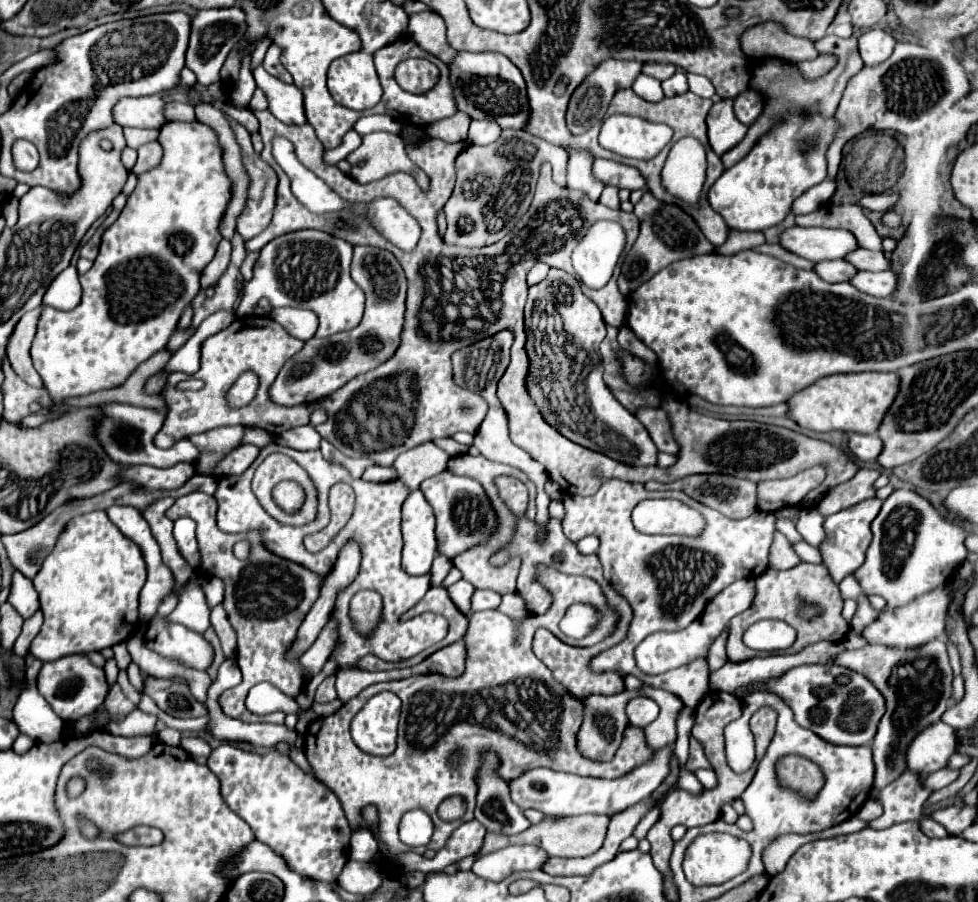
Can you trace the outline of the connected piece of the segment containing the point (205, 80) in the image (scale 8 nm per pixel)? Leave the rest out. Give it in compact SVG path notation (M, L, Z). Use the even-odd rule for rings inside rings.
M236 7L198 11L192 17L190 45L188 45L188 51L186 51L186 67L196 73L198 83L210 85L210 83L218 81L218 73L220 73L220 67L222 67L226 55L240 41L244 31L246 31L244 13L242 13L242 9L236 9Z

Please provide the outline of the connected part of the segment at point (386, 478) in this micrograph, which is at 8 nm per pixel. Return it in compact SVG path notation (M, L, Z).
M378 465L369 466L362 475L364 481L372 483L385 483L397 478L396 469L392 467L381 467Z

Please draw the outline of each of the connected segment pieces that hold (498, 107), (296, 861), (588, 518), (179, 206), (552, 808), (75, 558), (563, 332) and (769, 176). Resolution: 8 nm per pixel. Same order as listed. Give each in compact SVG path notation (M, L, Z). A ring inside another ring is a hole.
M458 51L450 67L450 85L454 89L456 109L470 119L492 119L502 129L522 129L528 117L526 85L518 67L502 53L494 51Z
M220 745L208 757L208 767L212 773L216 773L216 777L222 783L222 797L228 803L228 807L236 815L240 815L250 825L256 839L266 843L274 853L278 853L294 873L326 883L338 879L340 871L348 861L350 825L338 797L328 787L324 787L314 777L306 775L296 763L292 763L290 757L282 757L274 751L258 755L230 745Z
M620 479L604 481L608 481L610 487L602 483L598 493L592 497L566 495L562 499L566 507L566 521L562 523L566 537L574 543L588 535L600 539L598 559L604 567L604 577L620 595L628 599L634 611L628 637L620 645L596 655L590 661L590 669L594 673L616 671L620 675L636 675L650 687L678 695L684 701L684 705L694 709L708 693L710 673L706 659L700 659L700 663L678 667L674 671L666 671L662 675L646 675L636 667L634 649L638 647L638 643L642 643L642 639L646 639L652 633L686 629L692 621L696 621L702 615L712 597L716 597L724 587L732 585L734 581L762 575L768 569L768 549L776 531L776 517L774 513L756 511L746 519L728 519L722 513L694 501L682 491L646 491L640 483L626 483ZM658 497L678 499L690 505L692 509L698 509L706 521L706 529L698 537L658 537L638 533L632 525L632 509L644 499Z
M194 121L194 123L164 123L162 129L160 129L160 137L158 137L160 145L164 147L164 157L160 161L158 167L146 171L146 173L140 173L138 175L138 185L136 189L130 193L120 217L104 231L102 235L102 243L100 243L100 253L92 265L92 269L84 275L80 275L80 281L82 281L82 301L78 307L74 307L72 311L60 311L60 309L54 309L54 307L44 307L42 315L40 315L40 321L38 321L38 333L34 337L34 343L32 343L32 361L34 361L34 369L40 373L50 397L54 403L60 403L64 397L76 397L76 395L88 395L88 393L94 393L94 391L100 391L100 389L110 389L110 387L118 387L126 381L126 377L136 369L136 365L140 365L142 361L146 361L150 355L154 355L156 351L164 349L170 335L174 333L176 329L176 323L180 319L180 313L186 305L192 303L192 299L198 295L200 291L200 275L204 271L204 267L212 261L214 253L216 253L216 247L218 247L218 241L222 239L220 233L218 233L218 221L226 209L226 203L230 199L230 179L226 177L224 173L224 167L222 167L222 153L220 153L220 147L218 147L218 141L216 141L216 133Z
M672 747L660 749L652 761L636 767L632 773L620 779L598 779L598 777L582 777L582 775L572 775L552 769L530 769L528 773L508 781L510 795L512 801L522 811L538 809L544 815L582 815L582 813L614 815L646 799L664 781L664 777L670 773L668 767L670 755L672 755Z
M92 511L82 517L74 517L60 533L56 547L44 559L42 569L34 577L34 587L40 595L40 607L44 611L44 625L32 641L30 653L40 661L56 661L64 655L102 651L132 639L140 625L138 595L146 581L146 565L142 551L118 527L108 519L106 511Z
M550 269L542 283L530 287L524 327L526 353L530 359L526 389L544 421L570 441L626 465L654 463L654 443L644 425L610 393L602 381L598 345L606 335L604 317L596 303L582 293L580 283L566 271Z
M796 115L772 129L738 165L726 169L708 191L708 201L730 229L763 231L780 224L796 197L826 179L826 149L832 141L836 119Z

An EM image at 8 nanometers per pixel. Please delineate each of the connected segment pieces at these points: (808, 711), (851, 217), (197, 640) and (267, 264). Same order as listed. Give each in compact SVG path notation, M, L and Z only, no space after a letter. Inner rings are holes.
M800 665L772 681L772 691L794 711L796 723L834 745L870 745L884 715L882 693L860 673L840 665Z
M826 203L820 209L798 215L796 225L800 227L830 227L830 229L846 229L856 237L858 247L864 249L880 249L882 239L878 237L874 225L866 217L864 209L860 205L832 205Z
M158 617L148 627L146 643L150 643L158 655L174 659L188 669L208 671L214 661L214 649L202 634L180 623L166 623Z
M300 229L280 235L264 245L254 265L254 277L244 285L244 297L238 305L236 317L254 313L262 297L276 307L310 309L318 315L318 329L314 337L330 337L340 331L350 331L364 313L364 291L350 277L352 245L344 239L328 235L318 229Z

